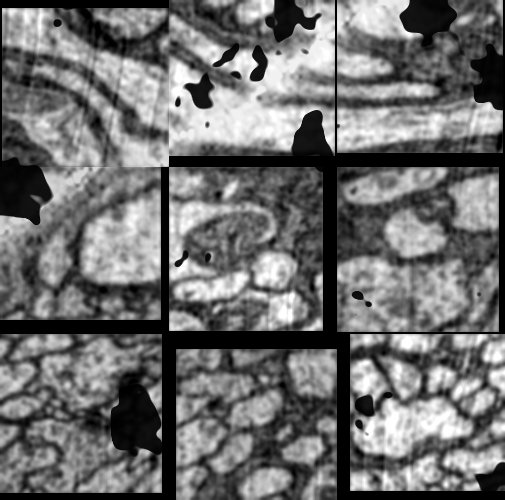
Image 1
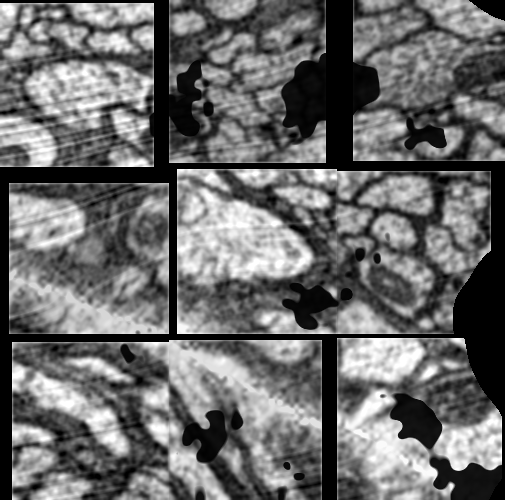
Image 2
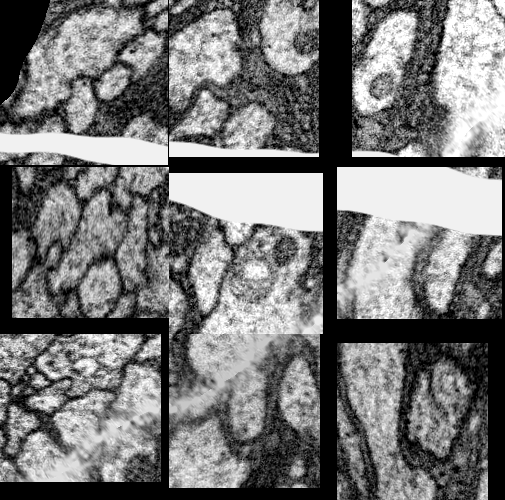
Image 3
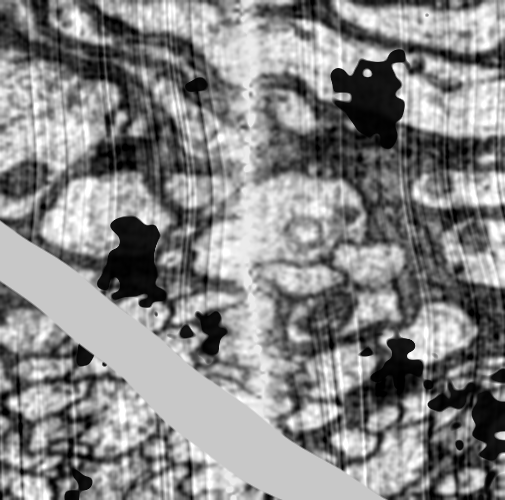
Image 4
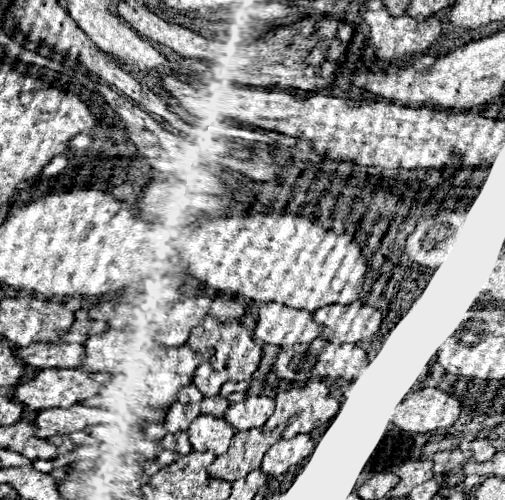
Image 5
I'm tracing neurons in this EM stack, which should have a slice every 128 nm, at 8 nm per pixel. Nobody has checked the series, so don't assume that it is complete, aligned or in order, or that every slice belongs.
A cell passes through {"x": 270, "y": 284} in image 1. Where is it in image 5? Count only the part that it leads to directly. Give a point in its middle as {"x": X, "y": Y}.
{"x": 346, "y": 325}

